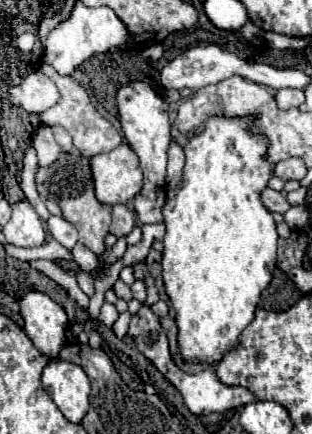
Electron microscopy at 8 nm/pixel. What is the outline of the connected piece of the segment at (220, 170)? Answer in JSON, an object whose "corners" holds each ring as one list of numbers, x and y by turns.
{"corners":[[212,116,206,122,204,132,200,132,198,136,190,138,184,154,186,154,186,168,184,168,184,176,182,182,178,184,176,190,170,190,166,196,166,204,164,204,164,224,166,224,166,236,164,236,164,258,162,258,162,278,164,278,164,290,170,298,170,304,174,308,174,320,178,326,178,352,180,358,184,362,206,362,206,364,218,364,240,340,242,330,254,320,254,312,256,306,260,302,262,290,270,284,272,280,272,272,276,266,276,244,278,244,278,232,276,232,276,224,272,214,262,206,260,202,260,192,266,188,268,180,274,174,274,164,270,164,266,160,266,138,262,134,250,134,248,126,250,118,226,118,226,116]]}

